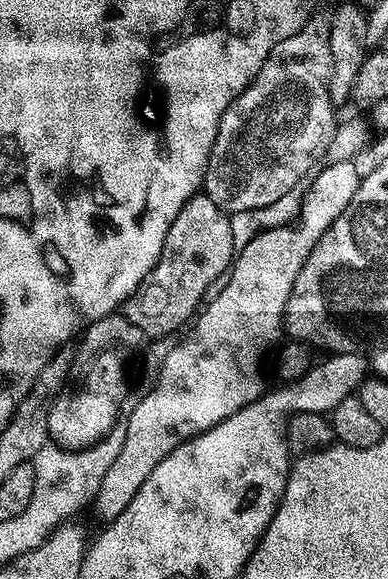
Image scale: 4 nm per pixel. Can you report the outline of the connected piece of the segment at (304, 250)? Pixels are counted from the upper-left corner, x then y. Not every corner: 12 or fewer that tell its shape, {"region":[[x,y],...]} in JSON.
{"region":[[320,166],[297,224],[234,256],[126,416],[93,507],[121,517],[177,445],[264,394],[263,358],[357,193]]}

